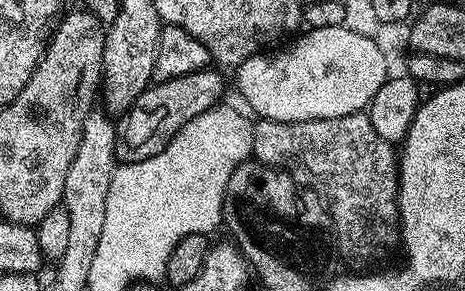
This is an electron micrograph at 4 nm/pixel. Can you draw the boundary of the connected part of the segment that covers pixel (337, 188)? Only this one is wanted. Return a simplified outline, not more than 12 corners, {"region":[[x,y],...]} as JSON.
{"region":[[368,113],[253,122],[252,157],[312,190],[335,242],[395,238],[394,143]]}

